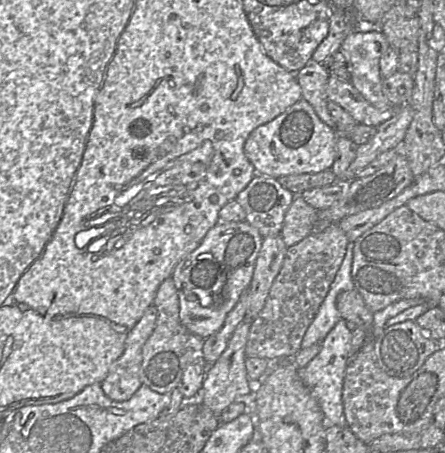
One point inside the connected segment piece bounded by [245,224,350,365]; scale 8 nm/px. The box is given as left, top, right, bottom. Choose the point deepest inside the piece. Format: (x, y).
(310, 266)

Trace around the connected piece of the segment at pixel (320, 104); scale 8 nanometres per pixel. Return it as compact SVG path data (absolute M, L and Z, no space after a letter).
M310 61L305 67L295 73L302 91L302 99L314 109L317 116L329 127L335 129L336 122L327 109L328 98L326 86L330 74L324 64Z

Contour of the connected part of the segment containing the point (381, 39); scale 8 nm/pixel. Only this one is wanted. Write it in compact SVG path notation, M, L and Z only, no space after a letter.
M377 30L350 33L339 50L346 59L350 83L376 108L390 105L383 94L379 68L381 56L390 47L385 35Z

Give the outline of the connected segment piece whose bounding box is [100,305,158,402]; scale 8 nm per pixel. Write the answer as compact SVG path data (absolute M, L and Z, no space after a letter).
M154 305L149 306L141 319L128 333L123 354L112 364L108 375L100 383L105 395L118 402L129 400L134 393L142 386L140 380L140 367L142 362L142 349L145 342L156 326L158 311Z

